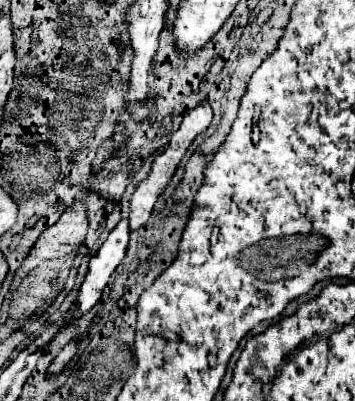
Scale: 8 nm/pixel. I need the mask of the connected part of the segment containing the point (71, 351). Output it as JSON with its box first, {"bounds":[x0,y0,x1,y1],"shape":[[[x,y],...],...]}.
{"bounds":[49,343,75,373],"shape":[[[69,343],[69,345],[65,345],[63,349],[61,349],[61,353],[57,355],[57,359],[55,359],[55,363],[49,367],[49,373],[59,373],[71,359],[73,359],[73,355],[75,355],[75,343]]]}

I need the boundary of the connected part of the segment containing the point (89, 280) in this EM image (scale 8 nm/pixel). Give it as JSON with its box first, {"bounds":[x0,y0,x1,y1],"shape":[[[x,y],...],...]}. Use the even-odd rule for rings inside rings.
{"bounds":[71,221,129,321],"shape":[[[119,221],[117,227],[109,233],[107,241],[99,247],[99,251],[89,261],[89,269],[79,289],[79,297],[75,301],[77,309],[71,315],[71,321],[77,321],[101,299],[101,293],[109,283],[111,273],[125,257],[127,241],[129,241],[129,221]]]}

